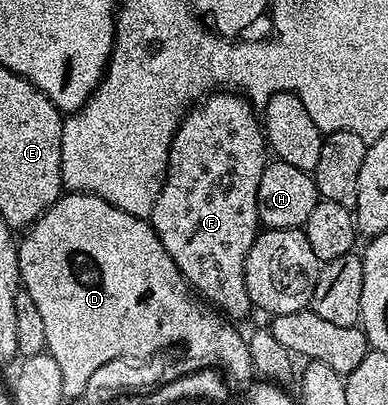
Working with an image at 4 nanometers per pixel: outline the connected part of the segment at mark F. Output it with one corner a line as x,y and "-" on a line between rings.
215,90
199,103
196,103
194,107
184,115
183,121
179,123
179,129
175,131
175,137
171,143
169,158
167,159
167,174
163,181
163,189
157,194
157,202
151,211
149,223
157,234
161,246
165,246
169,258
173,258
177,270
181,270
181,274
187,280
188,284
191,285
192,289
194,289
208,305
214,306
227,318
235,318
231,316
247,316
250,312
253,312
253,305
249,298
249,290
245,286
245,258
249,254
249,250
253,246
256,236
258,236
261,231
259,215
257,214
257,186
261,186
261,174
267,169
269,163
269,149
260,117
257,115
256,109
246,96
236,94
231,90

